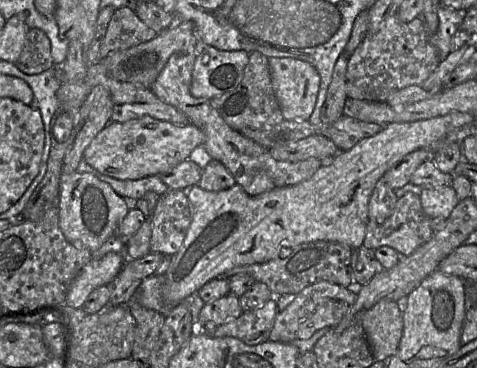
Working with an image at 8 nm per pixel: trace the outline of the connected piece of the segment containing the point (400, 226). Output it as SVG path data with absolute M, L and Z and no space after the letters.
M406 192L398 198L391 216L382 224L372 220L368 221L362 246L373 250L388 246L396 250L402 257L407 257L428 242L432 236L430 218L425 214L419 196L412 192Z

